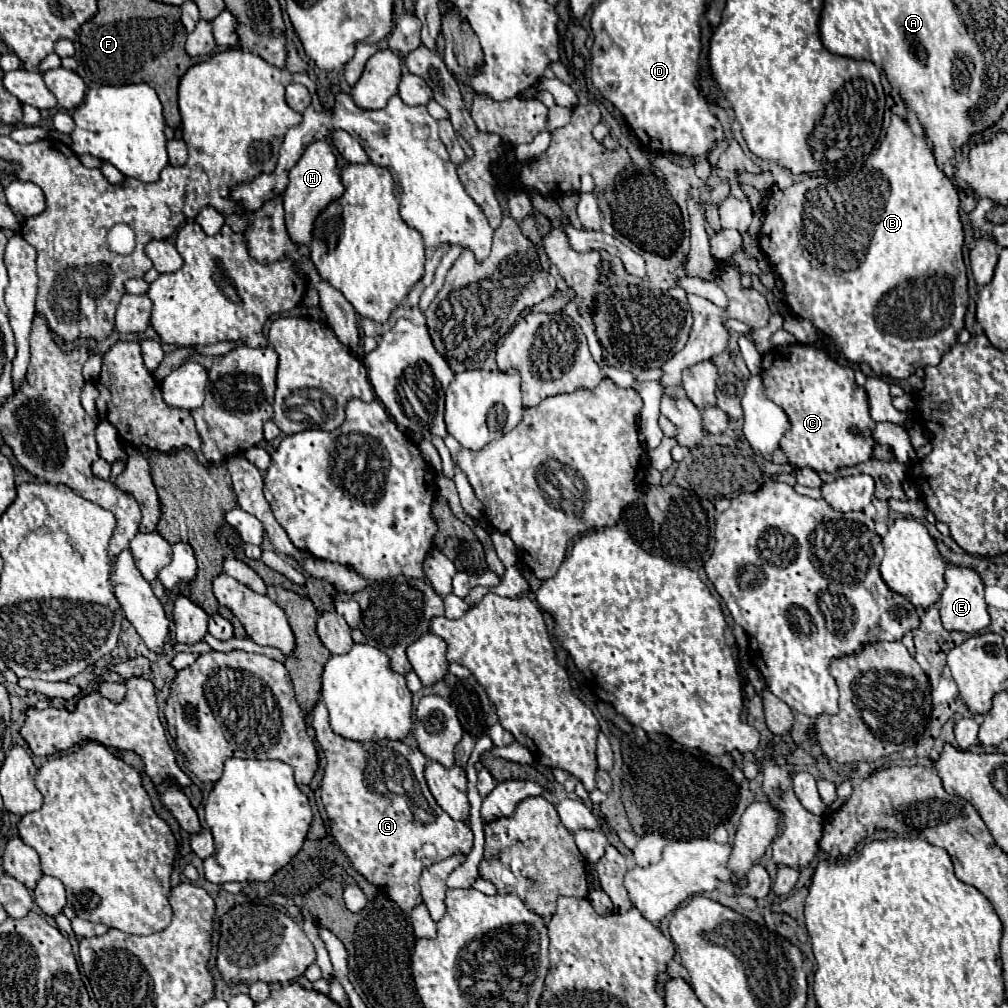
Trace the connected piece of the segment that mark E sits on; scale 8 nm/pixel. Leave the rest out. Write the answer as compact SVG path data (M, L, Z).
M951 566L945 572L945 582L947 588L943 590L941 596L941 620L947 630L959 630L959 632L969 632L975 634L983 628L989 626L989 614L987 614L987 604L983 596L983 580L975 568L969 566Z

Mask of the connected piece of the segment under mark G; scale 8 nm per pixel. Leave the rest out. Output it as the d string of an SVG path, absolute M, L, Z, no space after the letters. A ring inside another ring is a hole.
M321 700L311 710L311 726L327 760L321 798L333 838L357 872L371 884L385 888L383 892L401 910L411 912L419 900L417 878L421 870L457 852L469 854L473 846L471 828L461 820L453 820L435 802L423 778L427 758L417 748L391 740L345 740L329 728L327 708ZM425 844L435 846L435 856L423 854Z

